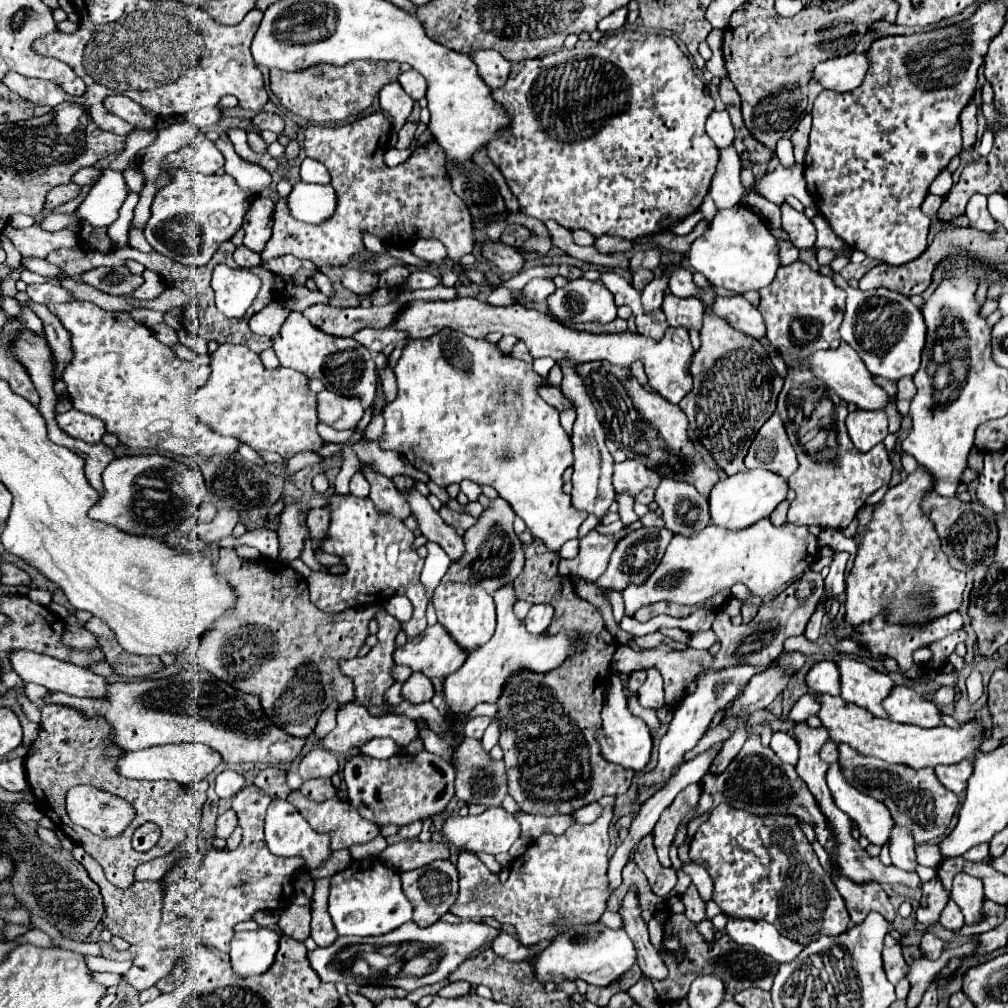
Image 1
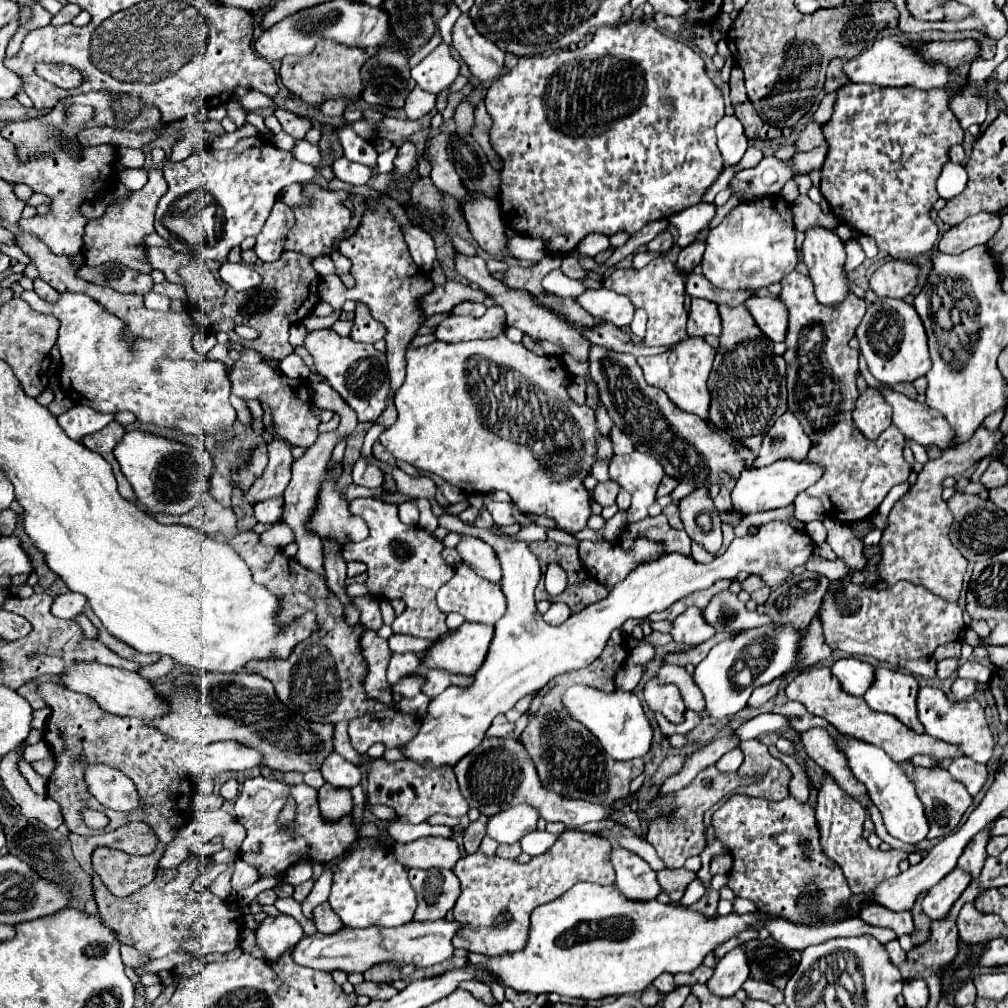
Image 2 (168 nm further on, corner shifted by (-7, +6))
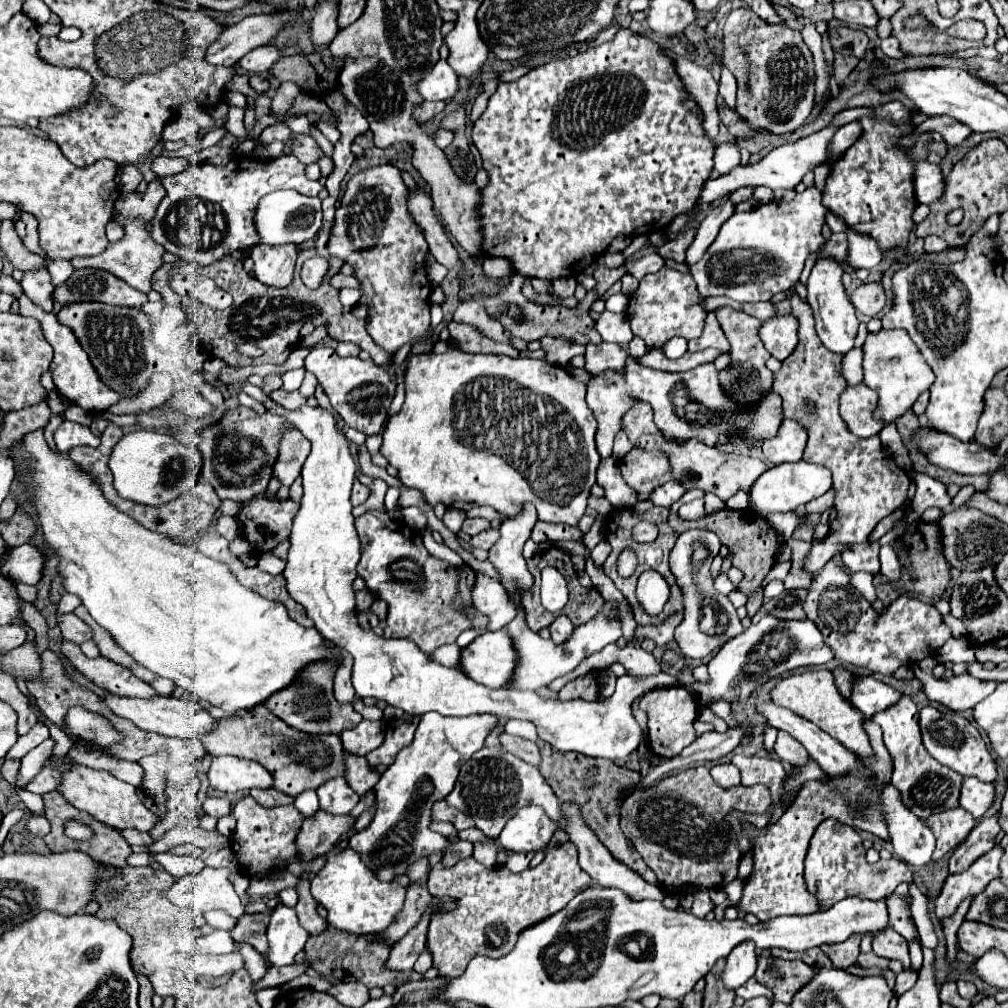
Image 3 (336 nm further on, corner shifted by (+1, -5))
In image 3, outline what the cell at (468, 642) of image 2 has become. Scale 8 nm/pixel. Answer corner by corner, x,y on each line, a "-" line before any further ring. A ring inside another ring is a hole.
485,632
463,650
461,670
487,688
507,688
517,668
517,652
509,632

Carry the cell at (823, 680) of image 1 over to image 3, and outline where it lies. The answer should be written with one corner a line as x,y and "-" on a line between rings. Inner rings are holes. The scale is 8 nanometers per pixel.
859,676
851,694
853,706
859,708
867,718
875,716
877,712
883,712
885,708
891,708
899,698
901,692
873,676

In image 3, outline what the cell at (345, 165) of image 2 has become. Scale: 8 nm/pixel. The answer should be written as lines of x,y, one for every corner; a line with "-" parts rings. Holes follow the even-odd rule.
237,156
227,166
211,166
211,164
197,164
189,166
181,174
167,176
161,180
167,194
157,206
157,214
151,220
153,230
151,236
157,240
167,252
181,256
187,262
197,264
211,264
221,260
233,252
249,250
257,244
259,236
253,224
257,202
273,192
291,188
305,196
317,196
321,192
321,184
313,182
305,174
305,166
295,156
281,156
275,160
257,160
249,156
-
203,202
207,208
211,202
211,240
203,246
201,240
201,222
197,220
197,204

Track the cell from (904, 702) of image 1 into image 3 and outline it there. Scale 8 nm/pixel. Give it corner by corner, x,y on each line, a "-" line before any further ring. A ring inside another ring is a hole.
925,706
921,710
921,734
923,734
925,748
941,764
953,768
955,772
959,772
963,776
975,776
981,782
993,784
997,780
997,766
995,766
995,760
985,746
985,740
981,738
979,730
967,718
963,718
961,714
949,712
949,716
947,716
947,714
939,712
937,708

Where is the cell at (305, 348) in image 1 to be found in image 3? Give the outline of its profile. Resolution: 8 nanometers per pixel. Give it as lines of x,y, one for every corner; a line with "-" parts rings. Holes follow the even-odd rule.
323,346
323,348
313,348
309,352
309,356
305,358
305,370
317,376
319,384
323,386
325,394
331,400
331,406
345,420
347,426
367,436
379,434
383,430
385,418
389,414
389,406
397,390
385,368
377,366
373,360
341,358
335,354
333,348

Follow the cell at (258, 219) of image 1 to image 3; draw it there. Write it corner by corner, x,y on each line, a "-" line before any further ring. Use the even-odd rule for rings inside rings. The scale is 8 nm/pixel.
257,244
251,248
249,256
255,262
255,278
265,286
285,288
293,282
293,270
297,260
295,244
285,244
277,248

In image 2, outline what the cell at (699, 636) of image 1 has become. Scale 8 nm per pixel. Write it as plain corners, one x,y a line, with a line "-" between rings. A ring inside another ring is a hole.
689,607
687,611
683,611
675,621
673,621
673,629
671,629
671,637
677,643
683,645
699,645
707,639
711,639
715,635
715,629
701,619
701,609
697,607

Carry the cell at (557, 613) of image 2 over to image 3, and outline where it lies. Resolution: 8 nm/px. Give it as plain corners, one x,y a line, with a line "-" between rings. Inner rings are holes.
557,616
555,622
549,626
549,630
551,630
551,640
555,644
563,644
573,634
573,624
567,616

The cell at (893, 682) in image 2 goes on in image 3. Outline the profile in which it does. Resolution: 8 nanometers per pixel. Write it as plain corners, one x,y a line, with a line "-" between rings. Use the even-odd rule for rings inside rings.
903,696
895,706
887,708
885,712
879,712
873,716
873,720
883,728
883,740
889,748
895,770
893,770
893,786
901,792
901,802
919,818
927,820
929,816
937,812
945,812
949,808
959,806
959,794
963,776
955,770
939,764
923,746
921,730
919,730
919,708
909,696

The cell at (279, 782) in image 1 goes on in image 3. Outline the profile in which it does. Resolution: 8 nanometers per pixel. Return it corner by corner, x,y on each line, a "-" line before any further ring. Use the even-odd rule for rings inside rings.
271,788
271,790
251,790
251,796
255,798
257,804
269,806
269,808
293,804
293,798
291,798
291,796
287,796
287,794
279,792
279,790
275,790
275,788

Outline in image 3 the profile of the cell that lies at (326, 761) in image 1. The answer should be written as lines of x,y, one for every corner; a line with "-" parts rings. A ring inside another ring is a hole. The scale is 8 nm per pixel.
333,778
325,782
321,788
317,788
317,796
321,800
321,808
335,816
349,814
359,802
359,796
349,788
345,778

